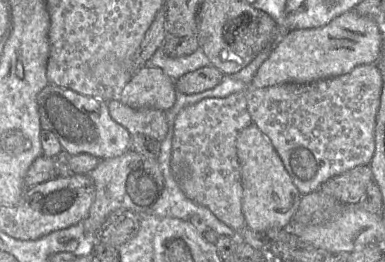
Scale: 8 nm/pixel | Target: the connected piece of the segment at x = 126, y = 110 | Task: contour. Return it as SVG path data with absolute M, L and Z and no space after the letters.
M113 99L107 103L112 119L128 130L131 135L142 134L161 142L169 126L165 111L154 108L132 108Z

